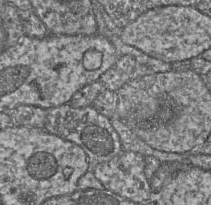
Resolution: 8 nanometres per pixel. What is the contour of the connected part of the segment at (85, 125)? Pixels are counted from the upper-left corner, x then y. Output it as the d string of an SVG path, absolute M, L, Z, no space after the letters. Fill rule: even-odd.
M69 103L46 110L44 130L80 146L88 157L89 170L107 162L124 150L111 120L100 114L93 106L74 108Z

